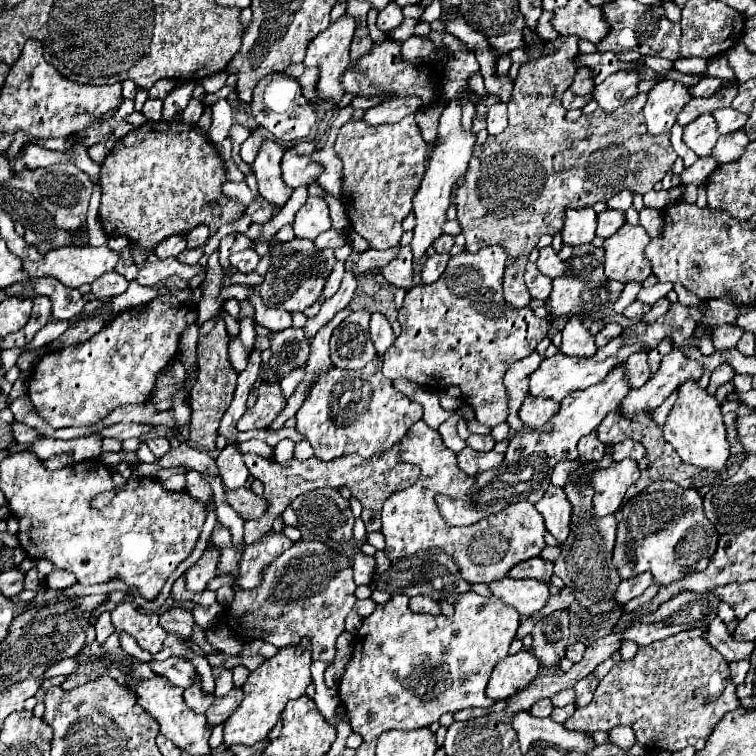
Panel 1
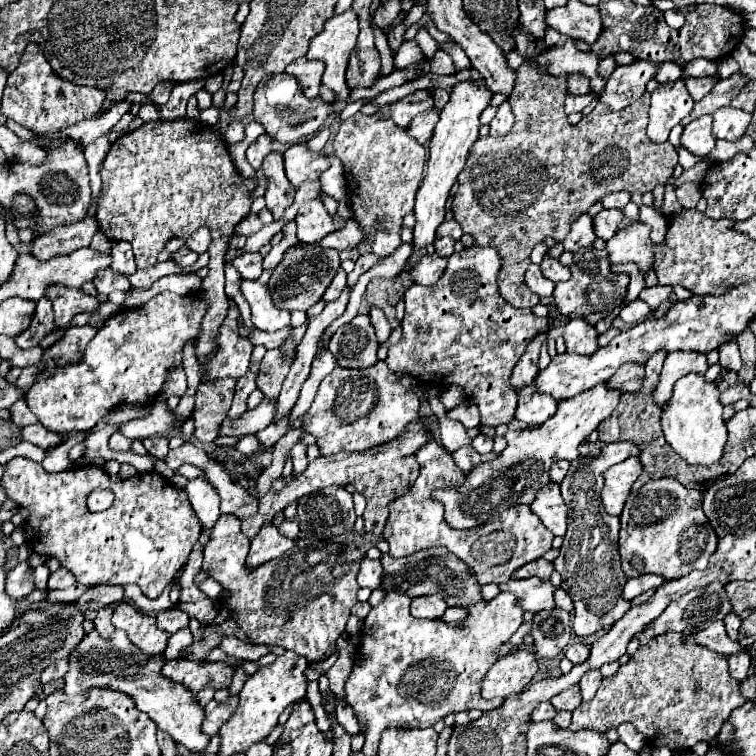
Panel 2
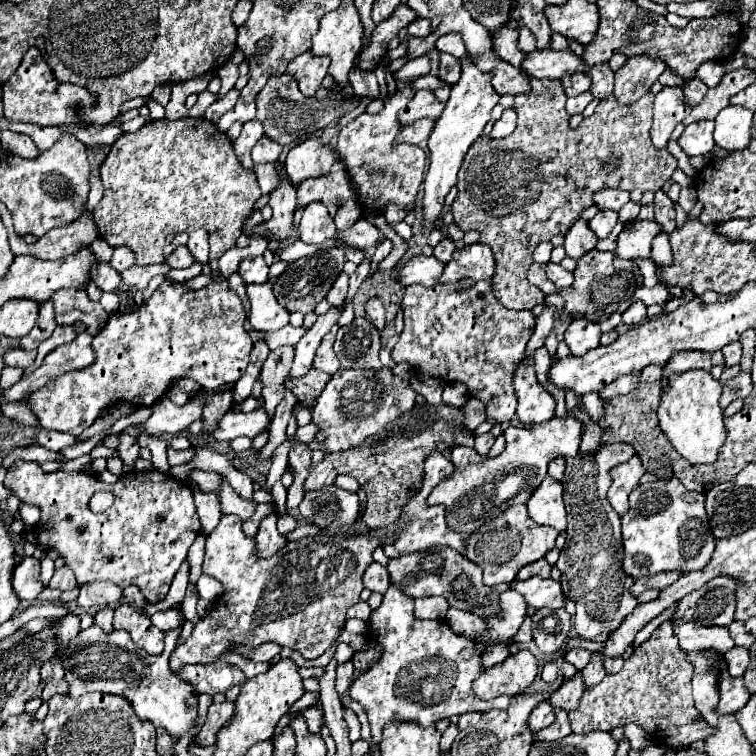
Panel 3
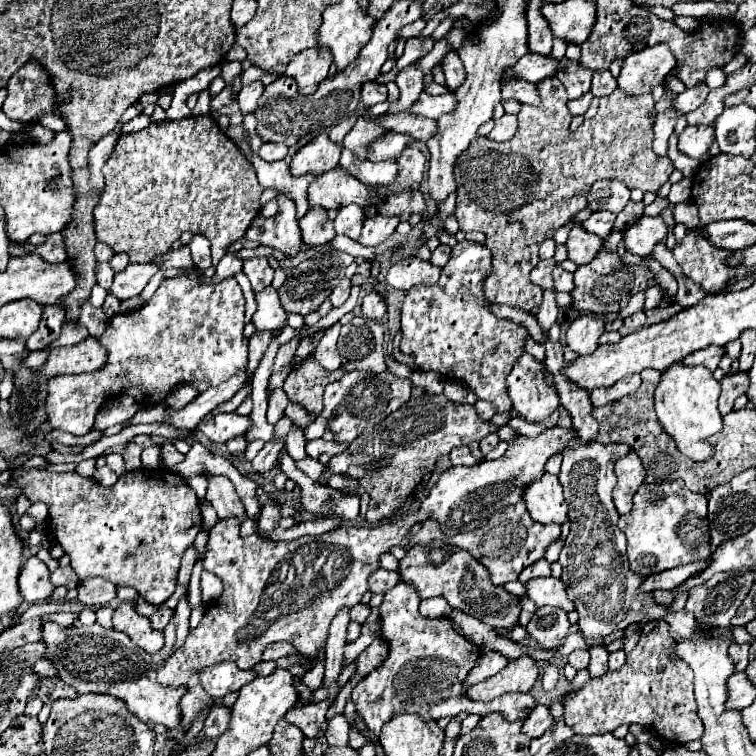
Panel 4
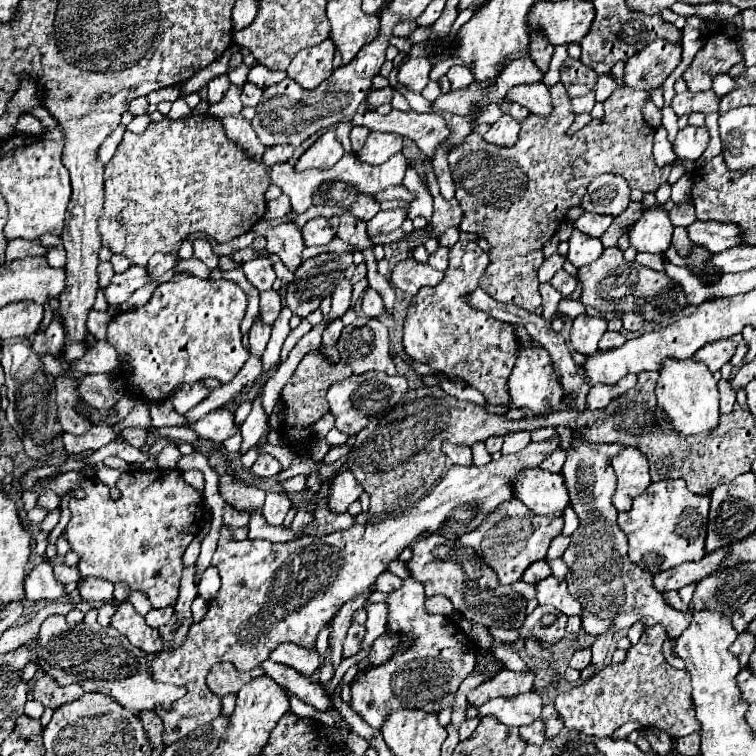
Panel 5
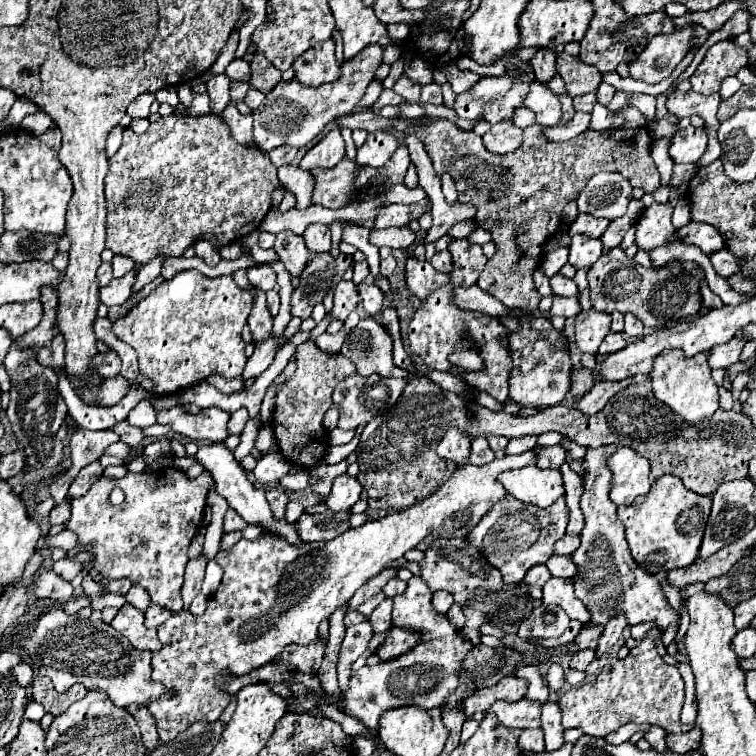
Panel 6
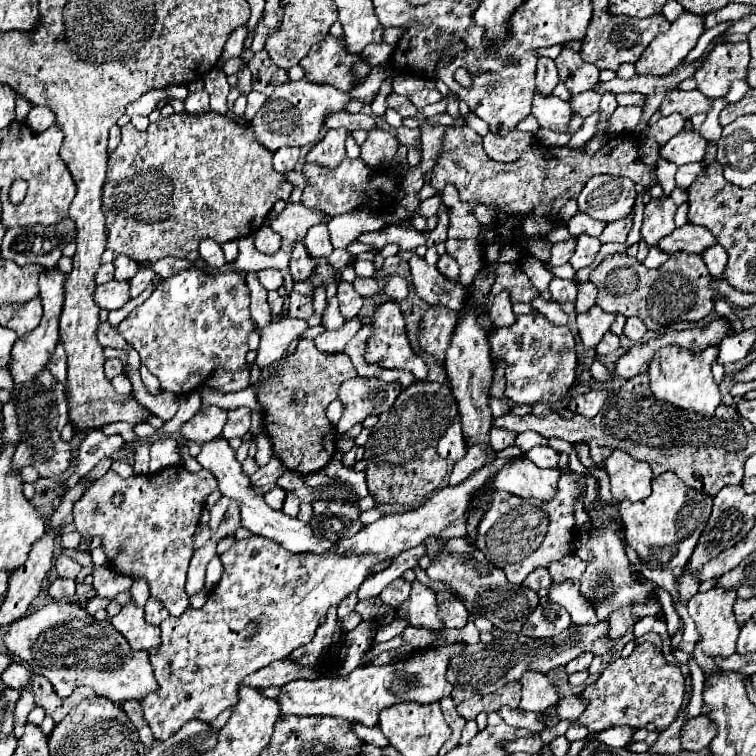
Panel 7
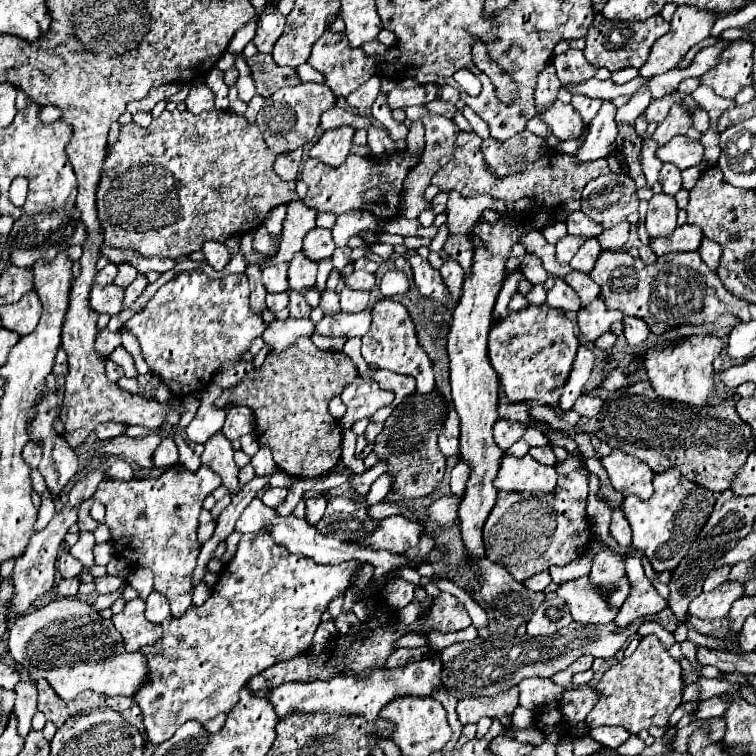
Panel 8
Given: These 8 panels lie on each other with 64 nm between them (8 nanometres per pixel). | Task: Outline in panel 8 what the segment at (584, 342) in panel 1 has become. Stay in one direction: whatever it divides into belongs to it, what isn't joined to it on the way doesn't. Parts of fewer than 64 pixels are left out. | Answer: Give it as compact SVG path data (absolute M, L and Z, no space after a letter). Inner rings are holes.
M598 296L588 306L578 310L578 326L580 326L584 340L588 342L594 342L600 334L604 334L612 326L612 322L622 320L622 318L624 314L620 310L606 308L602 296Z

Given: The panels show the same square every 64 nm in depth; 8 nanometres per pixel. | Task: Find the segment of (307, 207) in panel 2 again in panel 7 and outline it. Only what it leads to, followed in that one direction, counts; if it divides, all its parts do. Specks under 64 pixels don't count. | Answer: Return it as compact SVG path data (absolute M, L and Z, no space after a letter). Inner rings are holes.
M316 224L308 230L306 238L304 238L304 246L308 250L308 254L312 258L328 258L332 254L332 242L330 242L330 234L328 234L328 226L326 224Z

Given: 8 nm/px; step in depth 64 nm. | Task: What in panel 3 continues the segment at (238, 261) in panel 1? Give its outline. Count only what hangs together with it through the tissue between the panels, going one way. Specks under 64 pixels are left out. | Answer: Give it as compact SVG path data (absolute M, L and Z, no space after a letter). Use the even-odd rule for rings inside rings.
M262 256L242 260L238 274L244 278L246 284L264 284L264 282L268 282L268 266L266 266Z

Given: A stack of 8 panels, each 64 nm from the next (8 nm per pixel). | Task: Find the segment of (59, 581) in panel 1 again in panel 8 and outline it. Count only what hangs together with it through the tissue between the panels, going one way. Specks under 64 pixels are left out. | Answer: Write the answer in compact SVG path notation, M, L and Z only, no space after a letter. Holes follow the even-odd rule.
M64 552L60 558L58 558L58 572L62 578L76 578L82 570L82 564L68 552Z

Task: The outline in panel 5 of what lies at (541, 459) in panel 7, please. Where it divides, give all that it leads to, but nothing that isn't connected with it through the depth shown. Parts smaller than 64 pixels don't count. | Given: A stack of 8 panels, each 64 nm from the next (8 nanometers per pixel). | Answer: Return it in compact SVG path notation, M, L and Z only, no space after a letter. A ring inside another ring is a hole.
M556 448L556 450L554 450L554 452L552 452L552 454L550 454L542 464L540 464L540 468L550 470L550 472L560 472L564 460L566 460L566 450Z

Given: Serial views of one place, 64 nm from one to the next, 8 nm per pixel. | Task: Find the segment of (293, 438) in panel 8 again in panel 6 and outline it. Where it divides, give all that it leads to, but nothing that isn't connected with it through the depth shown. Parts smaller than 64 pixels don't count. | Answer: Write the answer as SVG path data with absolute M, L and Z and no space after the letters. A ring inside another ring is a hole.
M304 342L296 350L296 372L274 396L272 426L280 454L294 466L312 468L324 460L330 434L322 426L324 412L332 406L332 392L340 380L354 376L356 366L342 354L326 354L314 342Z

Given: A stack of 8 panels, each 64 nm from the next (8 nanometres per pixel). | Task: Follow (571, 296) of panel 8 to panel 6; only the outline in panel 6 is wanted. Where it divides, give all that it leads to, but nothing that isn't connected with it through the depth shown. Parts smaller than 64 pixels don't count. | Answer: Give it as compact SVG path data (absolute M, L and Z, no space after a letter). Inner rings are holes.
M556 274L556 276L550 278L550 286L552 286L554 296L578 296L578 288L576 288L574 280L564 278L560 274Z

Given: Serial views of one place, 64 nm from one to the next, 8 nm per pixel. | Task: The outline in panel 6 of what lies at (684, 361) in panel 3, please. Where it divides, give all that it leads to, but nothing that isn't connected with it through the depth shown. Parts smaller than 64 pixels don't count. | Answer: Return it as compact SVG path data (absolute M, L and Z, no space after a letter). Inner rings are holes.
M734 336L730 342L726 344L720 344L720 346L714 346L712 352L710 352L710 368L728 368L730 364L738 362L740 360L740 354L742 354L742 348L744 344L748 342L746 336Z

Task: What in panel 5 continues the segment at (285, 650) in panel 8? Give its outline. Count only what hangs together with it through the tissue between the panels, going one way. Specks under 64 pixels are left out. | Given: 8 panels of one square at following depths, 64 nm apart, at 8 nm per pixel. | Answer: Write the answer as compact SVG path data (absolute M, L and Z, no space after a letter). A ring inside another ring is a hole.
M556 436L556 438L550 438L550 440L546 440L546 442L532 442L532 444L528 444L524 450L520 450L518 454L504 454L500 460L492 460L492 462L486 464L486 466L452 466L452 468L442 476L442 480L436 484L436 488L434 488L428 496L424 496L416 506L404 510L402 514L388 516L386 520L380 520L380 522L374 522L374 524L356 524L356 526L352 526L350 530L340 530L340 532L332 532L332 534L326 534L326 536L302 536L302 538L296 538L296 540L290 540L290 542L278 542L278 544L268 542L268 540L242 540L242 542L234 542L234 540L230 538L230 528L224 526L222 532L220 532L218 548L216 548L214 558L212 558L212 564L214 564L214 566L218 568L218 572L220 572L222 586L220 586L218 594L208 602L208 612L206 612L206 616L204 616L200 622L192 622L186 640L184 640L178 648L172 648L172 636L174 636L174 632L178 630L180 620L178 620L176 616L172 616L164 626L158 628L158 632L160 632L162 640L164 640L164 648L156 654L156 658L154 658L154 662L152 662L152 678L154 678L156 682L176 684L176 686L186 688L186 694L184 694L180 700L176 700L176 702L170 706L170 710L164 710L164 708L158 708L158 710L156 710L156 714L160 716L160 720L162 720L162 724L164 724L164 730L162 730L162 740L164 740L164 744L176 742L178 738L184 738L186 734L190 734L194 728L198 728L198 726L202 726L202 724L210 724L214 718L220 716L220 710L222 710L222 698L216 696L214 692L210 692L210 688L208 688L208 684L206 684L206 676L208 676L208 672L210 672L210 668L212 668L214 664L218 664L218 662L232 662L238 670L252 670L252 668L260 666L264 660L268 660L270 652L272 652L278 644L282 644L282 642L294 642L294 644L304 646L304 648L314 648L320 628L322 628L324 624L328 624L328 622L336 616L336 612L340 610L340 606L342 606L344 602L348 602L350 598L362 594L368 586L372 586L372 584L376 582L378 574L382 574L382 572L388 568L388 564L400 556L400 552L402 552L404 548L412 546L412 544L414 544L420 536L424 536L424 534L440 534L440 536L444 536L444 538L452 538L452 540L454 540L454 538L458 538L458 536L462 536L462 534L466 534L466 532L472 532L474 528L478 528L478 526L482 524L482 520L484 520L490 512L496 510L496 506L498 506L500 502L506 502L506 500L512 498L510 478L512 478L514 474L518 474L520 470L524 470L524 468L538 468L538 466L542 464L542 460L544 460L546 456L550 456L558 446L560 446L560 438Z

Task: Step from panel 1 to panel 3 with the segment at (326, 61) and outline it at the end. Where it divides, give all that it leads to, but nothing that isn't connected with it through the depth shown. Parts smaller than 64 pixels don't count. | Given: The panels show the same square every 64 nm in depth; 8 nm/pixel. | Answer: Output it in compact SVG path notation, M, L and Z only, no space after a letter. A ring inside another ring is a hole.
M344 4L340 8L336 8L334 12L328 12L322 16L320 28L312 36L312 52L316 56L330 56L332 64L330 64L328 74L334 76L334 82L346 82L348 72L354 66L354 62L362 50L362 42L364 42L364 26L358 16L358 10L354 4Z

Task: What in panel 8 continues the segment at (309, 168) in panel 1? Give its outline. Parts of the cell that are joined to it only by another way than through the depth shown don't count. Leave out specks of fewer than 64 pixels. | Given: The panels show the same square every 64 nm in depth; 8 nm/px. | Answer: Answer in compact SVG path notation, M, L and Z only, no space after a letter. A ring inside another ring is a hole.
M340 126L334 130L326 130L320 140L310 148L310 156L326 162L328 166L340 166L352 148L352 126Z

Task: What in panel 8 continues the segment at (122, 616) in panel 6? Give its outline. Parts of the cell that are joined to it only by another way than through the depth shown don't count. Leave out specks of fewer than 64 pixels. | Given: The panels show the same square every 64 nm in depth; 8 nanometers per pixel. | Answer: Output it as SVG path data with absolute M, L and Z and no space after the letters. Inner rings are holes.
M140 598L130 600L120 614L112 616L116 630L122 634L126 652L138 652L142 646L158 642L162 636L162 626L154 622L146 622L144 602Z

